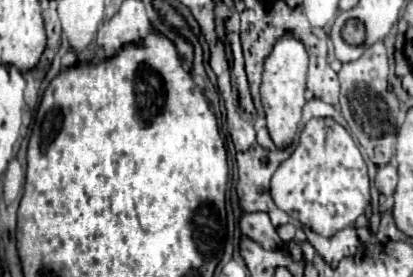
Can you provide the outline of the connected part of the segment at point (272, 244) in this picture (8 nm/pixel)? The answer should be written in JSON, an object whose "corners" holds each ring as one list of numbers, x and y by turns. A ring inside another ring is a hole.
{"corners":[[254,212,254,214,244,214,240,220,240,230,244,236,252,238,266,250,280,250,284,242,280,240,276,228,272,226,268,214]]}

